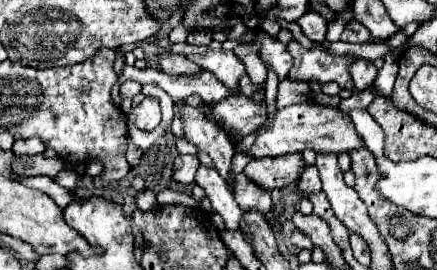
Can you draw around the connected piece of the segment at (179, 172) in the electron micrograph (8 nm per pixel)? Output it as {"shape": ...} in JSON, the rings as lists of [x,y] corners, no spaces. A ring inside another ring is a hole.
{"shape":[[[178,154],[174,158],[174,174],[172,174],[172,180],[182,184],[182,186],[188,186],[194,182],[194,174],[198,170],[198,156],[196,154]]]}

